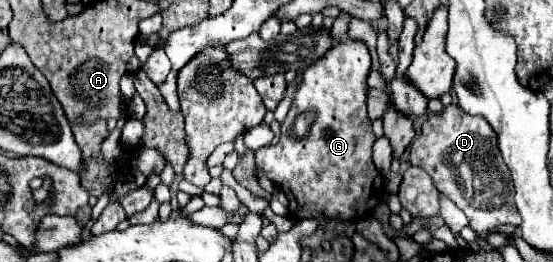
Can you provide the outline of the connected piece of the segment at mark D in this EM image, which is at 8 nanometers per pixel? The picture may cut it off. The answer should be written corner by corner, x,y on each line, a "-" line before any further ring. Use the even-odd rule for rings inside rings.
451,103
441,113
429,113
421,127
421,135
411,143
411,165
427,171
435,187
449,195
451,201
467,215
469,227
479,239
499,227
521,225
521,217
513,205
513,183
509,169
499,153
497,135
481,115
467,115
459,105

